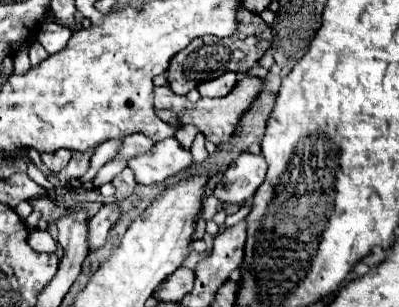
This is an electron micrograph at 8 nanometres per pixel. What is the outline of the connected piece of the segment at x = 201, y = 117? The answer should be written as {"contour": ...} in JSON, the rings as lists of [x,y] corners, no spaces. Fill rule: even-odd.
{"contour":[[[241,77],[239,83],[235,85],[235,89],[221,99],[199,99],[197,103],[191,103],[185,97],[185,105],[183,105],[183,111],[181,111],[183,113],[183,123],[185,125],[195,125],[205,135],[205,139],[209,139],[215,145],[221,145],[221,143],[229,141],[233,131],[237,129],[237,123],[239,123],[243,111],[255,101],[259,91],[261,91],[261,81],[259,79]]]}

